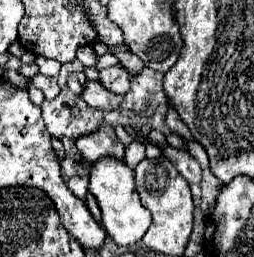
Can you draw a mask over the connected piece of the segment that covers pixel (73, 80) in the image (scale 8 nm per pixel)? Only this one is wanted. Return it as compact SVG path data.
M73 72L73 74L69 76L67 88L79 96L79 94L81 94L81 88L83 88L83 84L85 84L85 80L87 80L87 78L85 78L83 72Z

